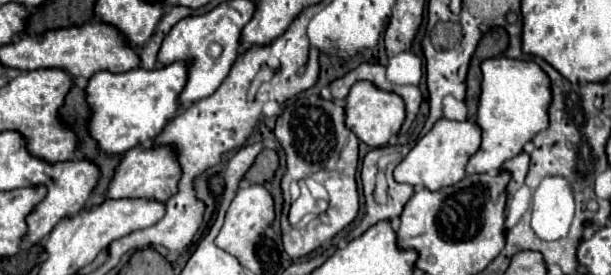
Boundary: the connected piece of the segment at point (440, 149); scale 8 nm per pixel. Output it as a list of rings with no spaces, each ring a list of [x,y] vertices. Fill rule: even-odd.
[[[441,118],[431,128],[431,132],[427,132],[405,156],[405,160],[395,168],[393,172],[395,182],[411,184],[415,188],[427,188],[431,192],[453,186],[465,176],[465,164],[479,150],[479,144],[481,144],[481,136],[479,136],[479,128],[475,128],[475,122],[469,122],[469,120],[453,122],[453,120]]]

